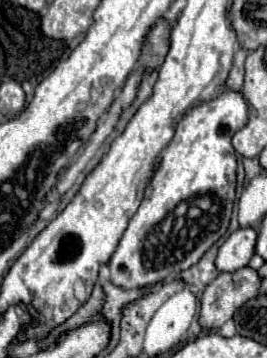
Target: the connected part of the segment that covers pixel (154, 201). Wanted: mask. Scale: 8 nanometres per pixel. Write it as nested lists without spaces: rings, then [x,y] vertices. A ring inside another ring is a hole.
[[[224,89],[220,97],[200,103],[190,109],[178,123],[172,141],[158,157],[158,167],[150,177],[144,199],[138,211],[128,221],[128,227],[118,243],[116,253],[110,257],[110,281],[122,289],[138,289],[164,281],[174,271],[184,271],[198,263],[198,259],[226,233],[236,193],[236,153],[230,143],[232,135],[248,121],[248,103],[240,91]]]

